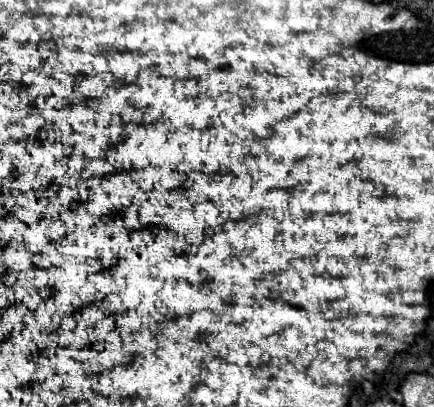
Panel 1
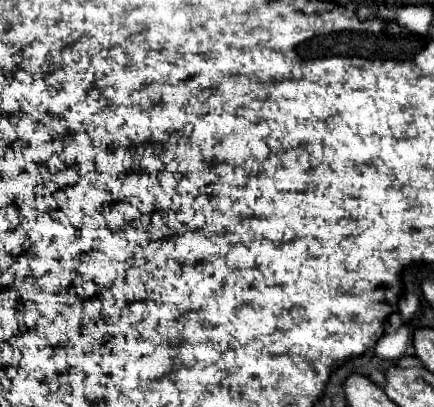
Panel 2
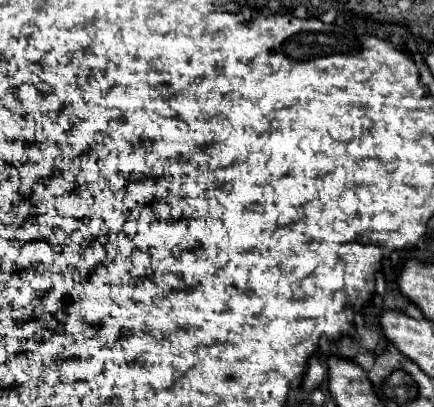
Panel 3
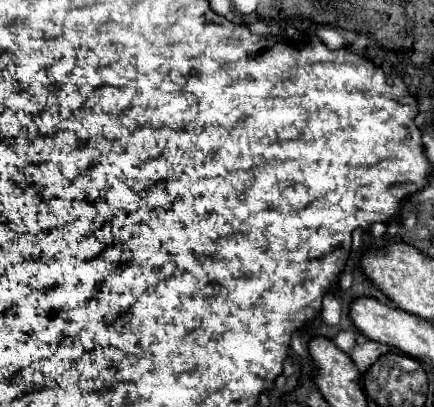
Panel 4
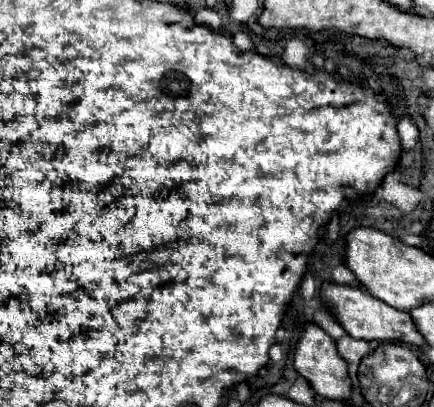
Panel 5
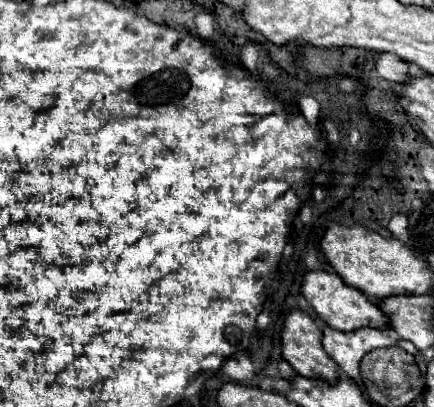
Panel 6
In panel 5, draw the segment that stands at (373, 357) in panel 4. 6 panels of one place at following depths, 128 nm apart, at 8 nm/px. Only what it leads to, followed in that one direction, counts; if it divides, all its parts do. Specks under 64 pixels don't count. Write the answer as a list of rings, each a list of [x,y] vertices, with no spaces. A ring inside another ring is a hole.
[[[342,336],[338,342],[338,352],[342,354],[342,358],[348,362],[350,366],[350,378],[354,388],[358,388],[360,385],[357,373],[360,365],[360,360],[364,356],[368,356],[368,352],[372,352],[372,348],[376,348],[376,340],[374,342],[368,342],[368,340],[356,340],[352,336]]]

